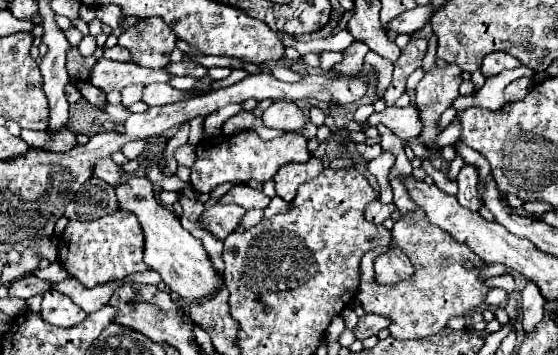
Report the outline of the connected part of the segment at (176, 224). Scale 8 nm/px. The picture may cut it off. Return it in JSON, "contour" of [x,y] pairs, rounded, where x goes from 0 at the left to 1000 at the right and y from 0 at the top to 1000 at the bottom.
{"contour":[[[233,499],[215,527],[208,527],[208,555],[211,555],[215,589],[237,594],[254,634],[258,741],[269,758],[280,758],[290,775],[290,792],[323,837],[330,837],[333,854],[348,842],[384,837],[387,808],[398,797],[398,775],[384,758],[362,685],[323,634],[323,623],[312,611],[308,594],[294,589],[294,577],[283,572],[272,538],[272,515],[262,499]]]}

